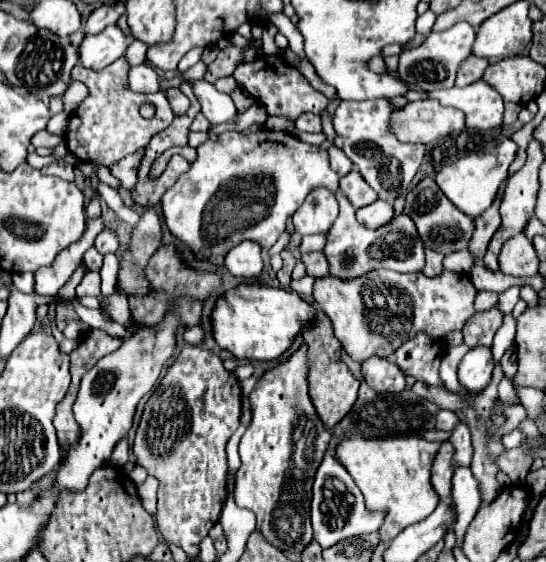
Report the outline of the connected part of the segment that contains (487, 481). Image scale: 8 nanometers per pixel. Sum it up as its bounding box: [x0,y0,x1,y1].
[412,362,526,504]

